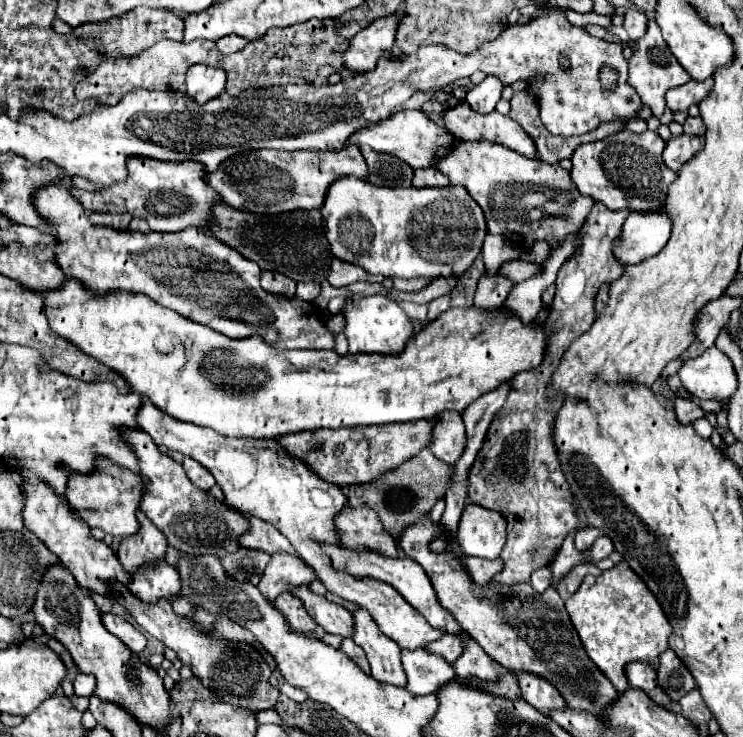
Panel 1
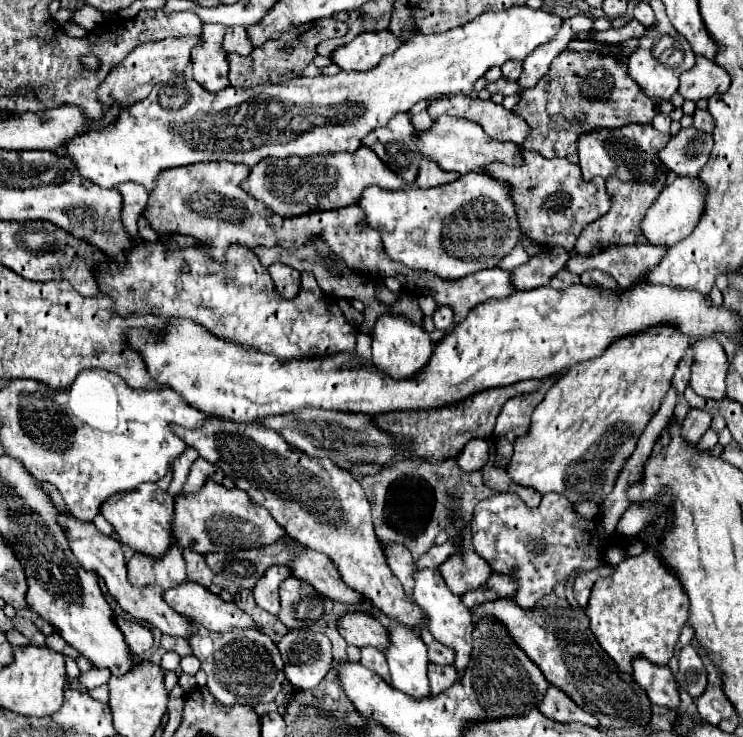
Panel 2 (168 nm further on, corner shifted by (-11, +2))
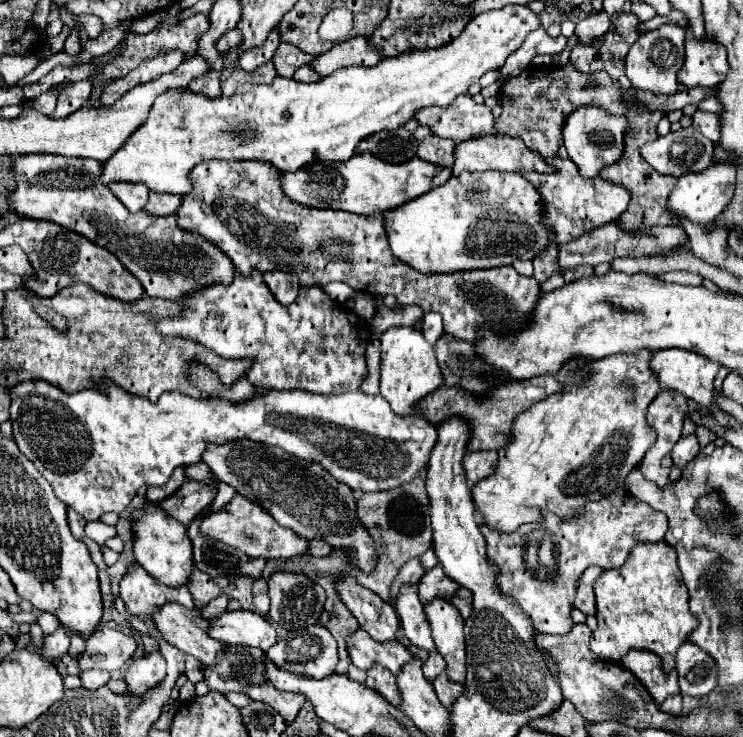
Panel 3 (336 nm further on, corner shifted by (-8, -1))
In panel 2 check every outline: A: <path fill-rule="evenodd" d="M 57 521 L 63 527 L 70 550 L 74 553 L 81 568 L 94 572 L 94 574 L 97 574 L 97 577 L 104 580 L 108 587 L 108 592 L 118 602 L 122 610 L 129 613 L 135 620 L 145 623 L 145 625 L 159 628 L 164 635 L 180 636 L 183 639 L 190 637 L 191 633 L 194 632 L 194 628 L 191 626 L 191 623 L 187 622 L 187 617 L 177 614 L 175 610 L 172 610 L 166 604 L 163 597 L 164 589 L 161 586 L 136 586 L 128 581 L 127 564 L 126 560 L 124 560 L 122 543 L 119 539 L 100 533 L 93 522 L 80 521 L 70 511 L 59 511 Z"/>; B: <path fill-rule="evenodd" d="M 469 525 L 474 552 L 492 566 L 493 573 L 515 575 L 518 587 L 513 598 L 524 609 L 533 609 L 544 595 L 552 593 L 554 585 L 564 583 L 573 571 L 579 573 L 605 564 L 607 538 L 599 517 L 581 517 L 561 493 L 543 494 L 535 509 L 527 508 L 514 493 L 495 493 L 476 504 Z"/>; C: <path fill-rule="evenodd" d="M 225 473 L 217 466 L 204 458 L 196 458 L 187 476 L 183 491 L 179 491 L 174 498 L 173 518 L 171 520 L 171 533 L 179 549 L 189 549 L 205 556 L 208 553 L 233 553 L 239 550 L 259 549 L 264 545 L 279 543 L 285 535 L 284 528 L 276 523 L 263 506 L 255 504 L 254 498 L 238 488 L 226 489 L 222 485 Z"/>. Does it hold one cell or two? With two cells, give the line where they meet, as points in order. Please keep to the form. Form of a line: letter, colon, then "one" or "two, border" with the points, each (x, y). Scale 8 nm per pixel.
A: one
B: one
C: two, border (221, 484), (210, 476), (199, 490), (195, 492), (183, 491)

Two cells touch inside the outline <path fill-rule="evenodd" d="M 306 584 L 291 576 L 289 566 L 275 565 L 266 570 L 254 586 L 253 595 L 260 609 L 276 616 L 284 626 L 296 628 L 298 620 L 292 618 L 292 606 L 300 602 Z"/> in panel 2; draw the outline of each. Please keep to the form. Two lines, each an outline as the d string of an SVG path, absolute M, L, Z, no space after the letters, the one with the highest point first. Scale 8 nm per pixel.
M275 565L266 570L264 576L261 576L253 589L254 599L260 609L278 616L281 609L279 586L289 576L291 576L289 566Z
M289 576L279 586L281 609L277 618L288 628L298 626L298 620L292 618L292 606L300 602L300 598L304 594L302 588L306 588L306 584L302 584L301 580L294 578L294 576Z

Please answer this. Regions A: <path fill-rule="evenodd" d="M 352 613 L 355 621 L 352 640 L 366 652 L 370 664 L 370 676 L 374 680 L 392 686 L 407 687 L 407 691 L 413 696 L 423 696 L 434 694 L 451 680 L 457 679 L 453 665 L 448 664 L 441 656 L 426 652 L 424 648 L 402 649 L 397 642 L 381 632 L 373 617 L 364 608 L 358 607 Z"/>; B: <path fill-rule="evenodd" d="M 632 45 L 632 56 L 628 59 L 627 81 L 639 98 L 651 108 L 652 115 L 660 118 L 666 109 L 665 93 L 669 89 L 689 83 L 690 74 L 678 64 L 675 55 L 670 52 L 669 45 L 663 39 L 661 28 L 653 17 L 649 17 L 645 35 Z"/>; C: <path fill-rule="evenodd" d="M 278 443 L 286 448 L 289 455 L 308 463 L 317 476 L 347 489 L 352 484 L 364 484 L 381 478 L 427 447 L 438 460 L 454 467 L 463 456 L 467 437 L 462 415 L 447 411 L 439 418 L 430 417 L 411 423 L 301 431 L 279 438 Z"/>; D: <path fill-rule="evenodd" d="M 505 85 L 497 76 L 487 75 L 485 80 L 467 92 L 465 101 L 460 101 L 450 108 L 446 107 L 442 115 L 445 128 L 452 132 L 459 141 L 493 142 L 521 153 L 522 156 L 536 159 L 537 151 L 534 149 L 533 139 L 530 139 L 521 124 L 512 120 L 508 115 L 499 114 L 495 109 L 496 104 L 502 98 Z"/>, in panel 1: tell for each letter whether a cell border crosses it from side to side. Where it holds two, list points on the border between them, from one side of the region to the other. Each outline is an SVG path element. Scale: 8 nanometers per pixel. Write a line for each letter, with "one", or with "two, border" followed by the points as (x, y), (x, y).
A: two, border (402, 649), (401, 664), (407, 679), (406, 686)
B: one
C: two, border (439, 418), (432, 431), (431, 443), (427, 446)
D: two, border (465, 101), (481, 113), (495, 110)

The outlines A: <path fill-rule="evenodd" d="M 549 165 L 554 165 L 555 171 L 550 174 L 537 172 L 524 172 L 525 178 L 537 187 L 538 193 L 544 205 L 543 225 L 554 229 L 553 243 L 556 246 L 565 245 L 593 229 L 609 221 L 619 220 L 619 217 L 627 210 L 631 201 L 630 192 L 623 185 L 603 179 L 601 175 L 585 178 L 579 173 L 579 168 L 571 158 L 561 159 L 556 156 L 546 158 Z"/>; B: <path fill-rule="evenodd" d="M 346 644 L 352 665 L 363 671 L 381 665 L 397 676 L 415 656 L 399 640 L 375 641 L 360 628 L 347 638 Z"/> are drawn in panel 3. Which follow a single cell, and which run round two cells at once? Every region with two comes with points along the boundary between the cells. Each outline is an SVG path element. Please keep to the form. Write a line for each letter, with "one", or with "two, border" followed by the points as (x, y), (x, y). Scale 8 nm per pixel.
A: one
B: one

